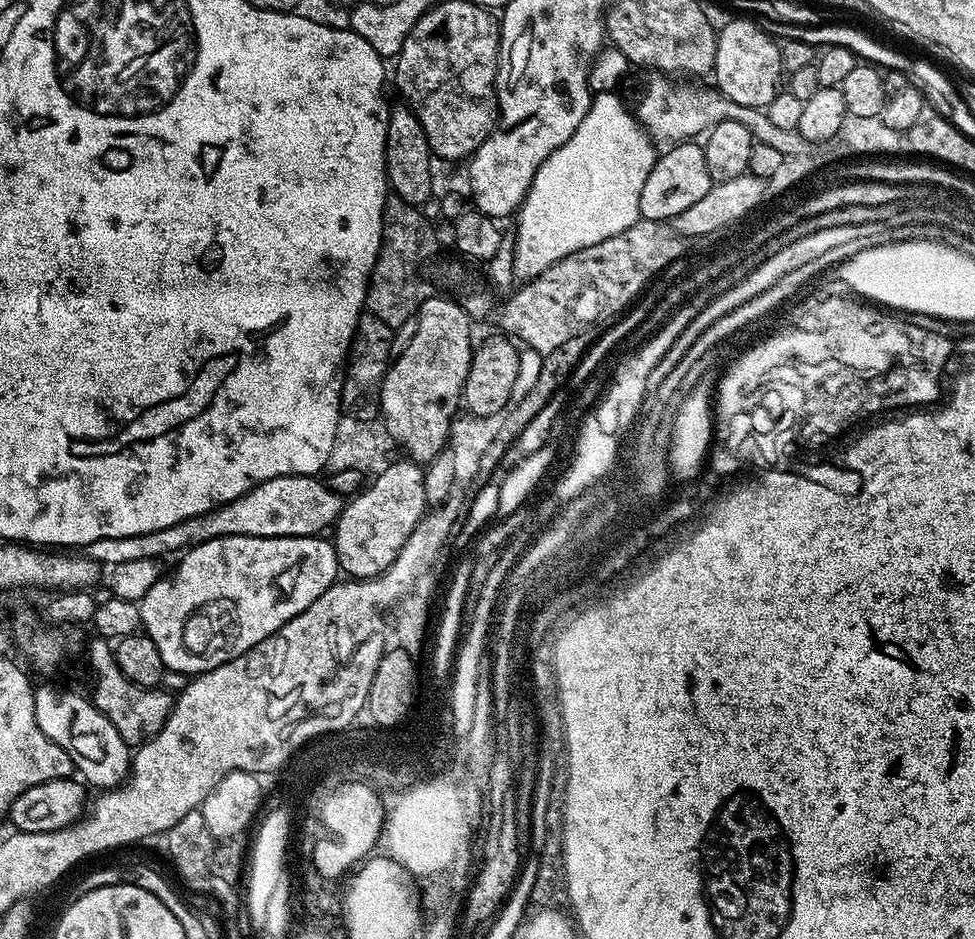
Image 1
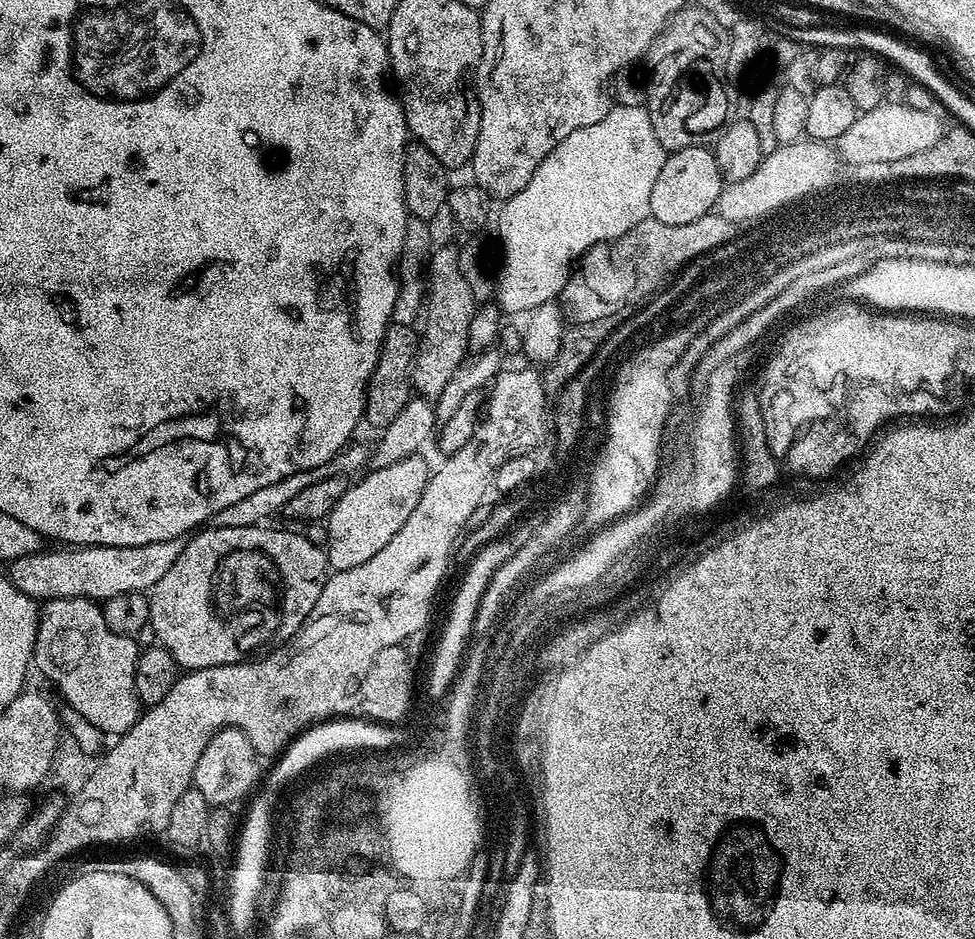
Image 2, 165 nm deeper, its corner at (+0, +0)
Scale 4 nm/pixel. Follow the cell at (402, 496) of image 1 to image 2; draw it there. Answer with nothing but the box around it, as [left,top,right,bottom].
[326,454,430,572]

